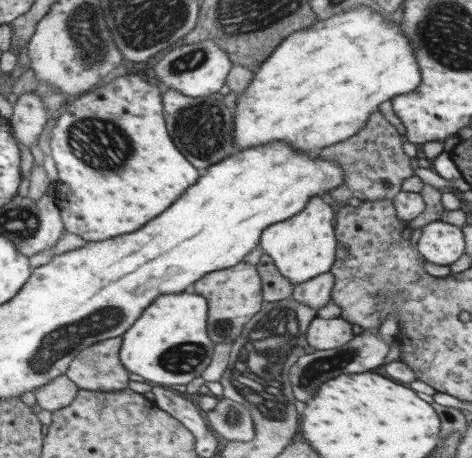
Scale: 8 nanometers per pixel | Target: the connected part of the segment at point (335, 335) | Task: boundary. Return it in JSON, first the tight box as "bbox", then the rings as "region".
{"bbox":[305,317,353,354],"region":[[[315,317],[307,327],[305,340],[321,354],[325,350],[339,347],[353,337],[351,325],[341,318],[319,319]]]}

